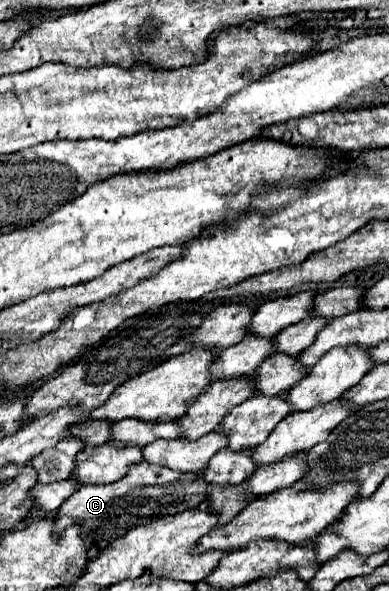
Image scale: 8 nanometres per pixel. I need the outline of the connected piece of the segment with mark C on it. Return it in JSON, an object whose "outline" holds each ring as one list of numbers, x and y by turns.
{"outline":[[134,464,130,472,110,484,82,484,72,498,68,498,56,516,56,534,60,534,68,524,76,522,82,526,84,538,98,548,122,538,130,528,166,514,180,514,186,508,196,508,206,500,208,482,202,474,184,474,156,464]]}

